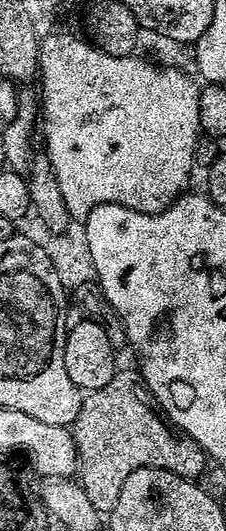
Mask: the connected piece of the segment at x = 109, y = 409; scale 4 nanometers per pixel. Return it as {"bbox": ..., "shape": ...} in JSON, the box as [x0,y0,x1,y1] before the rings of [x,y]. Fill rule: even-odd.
{"bbox":[70,371,206,515],"shape":[[[118,371],[106,387],[91,390],[70,428],[76,444],[78,480],[90,503],[102,515],[112,512],[122,483],[134,471],[165,469],[179,477],[196,479],[206,462],[201,445],[164,416],[154,404],[152,394],[142,387],[142,378],[136,371]]]}

